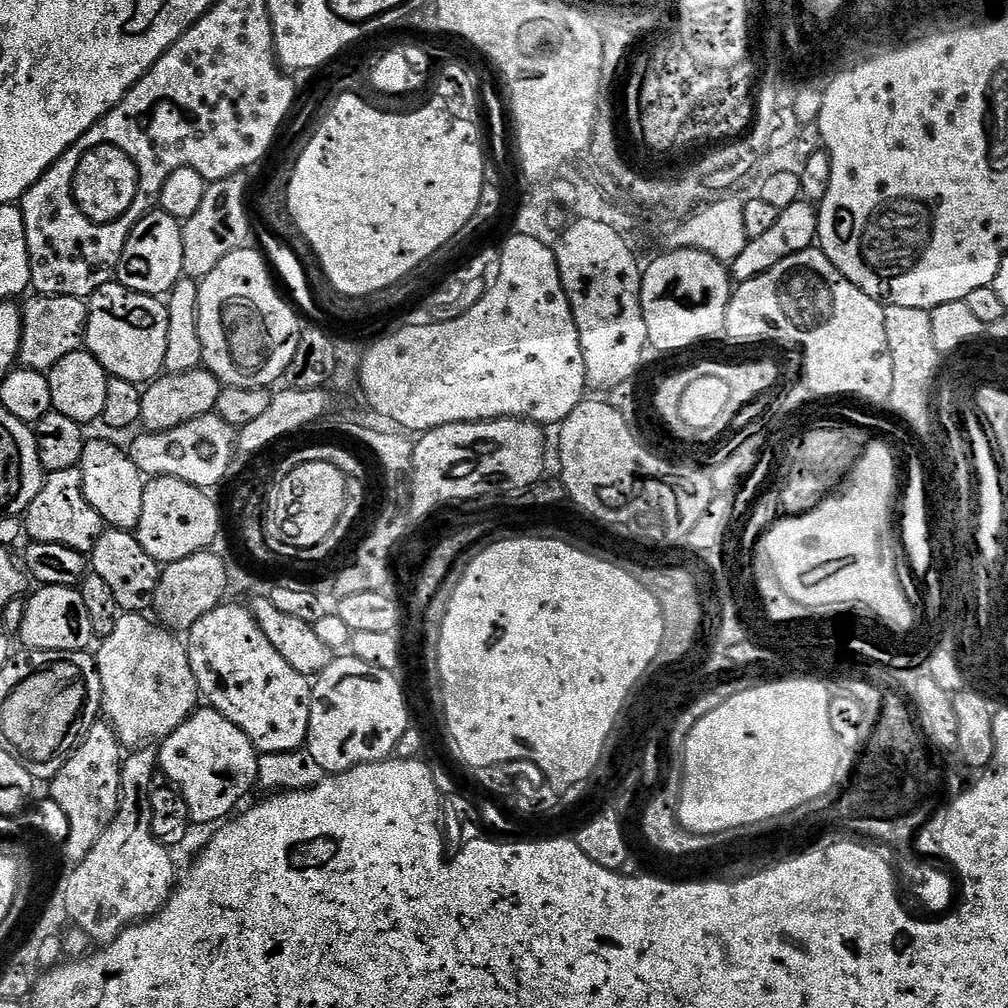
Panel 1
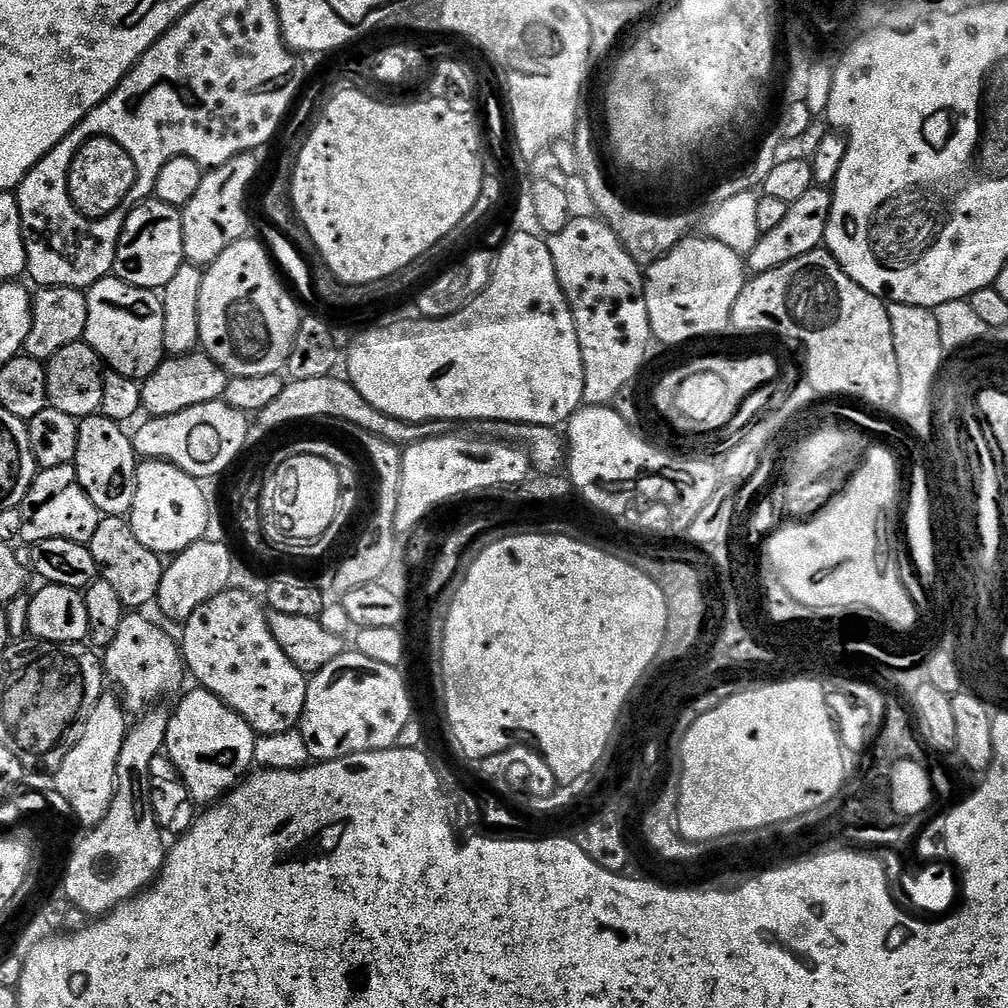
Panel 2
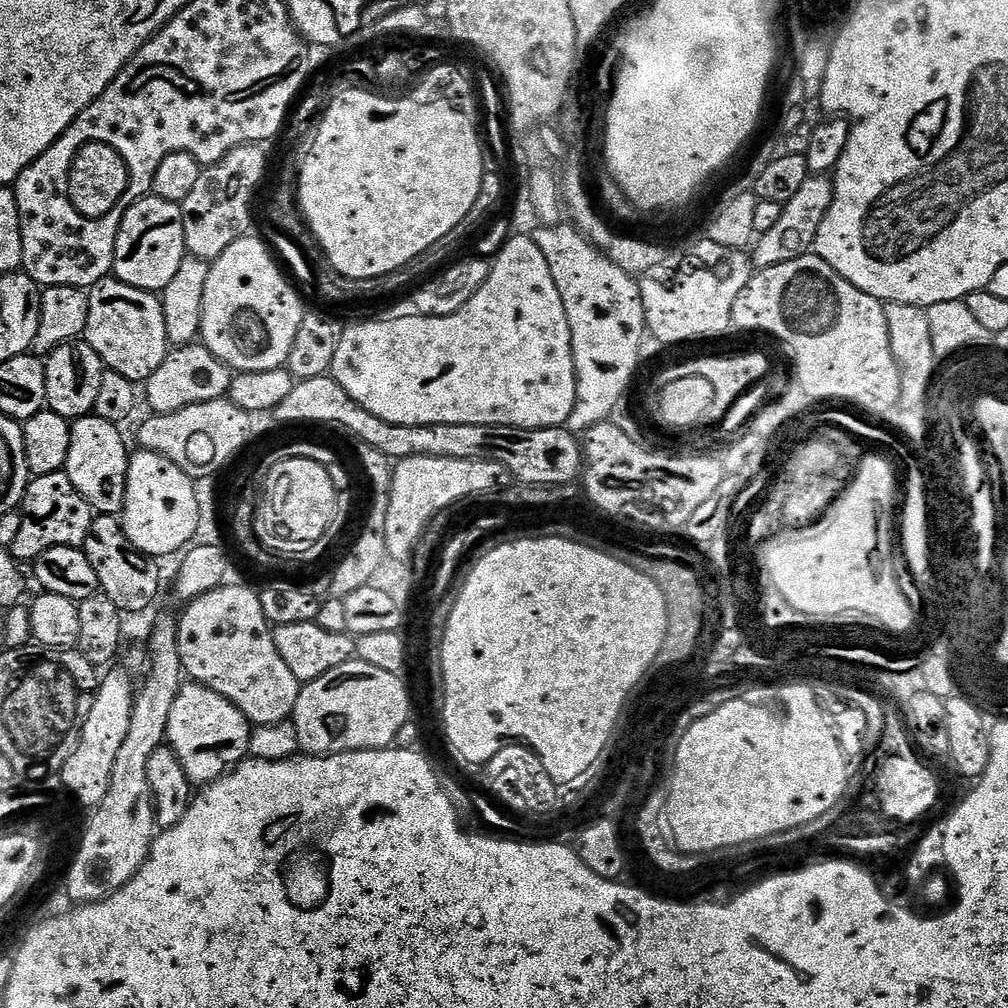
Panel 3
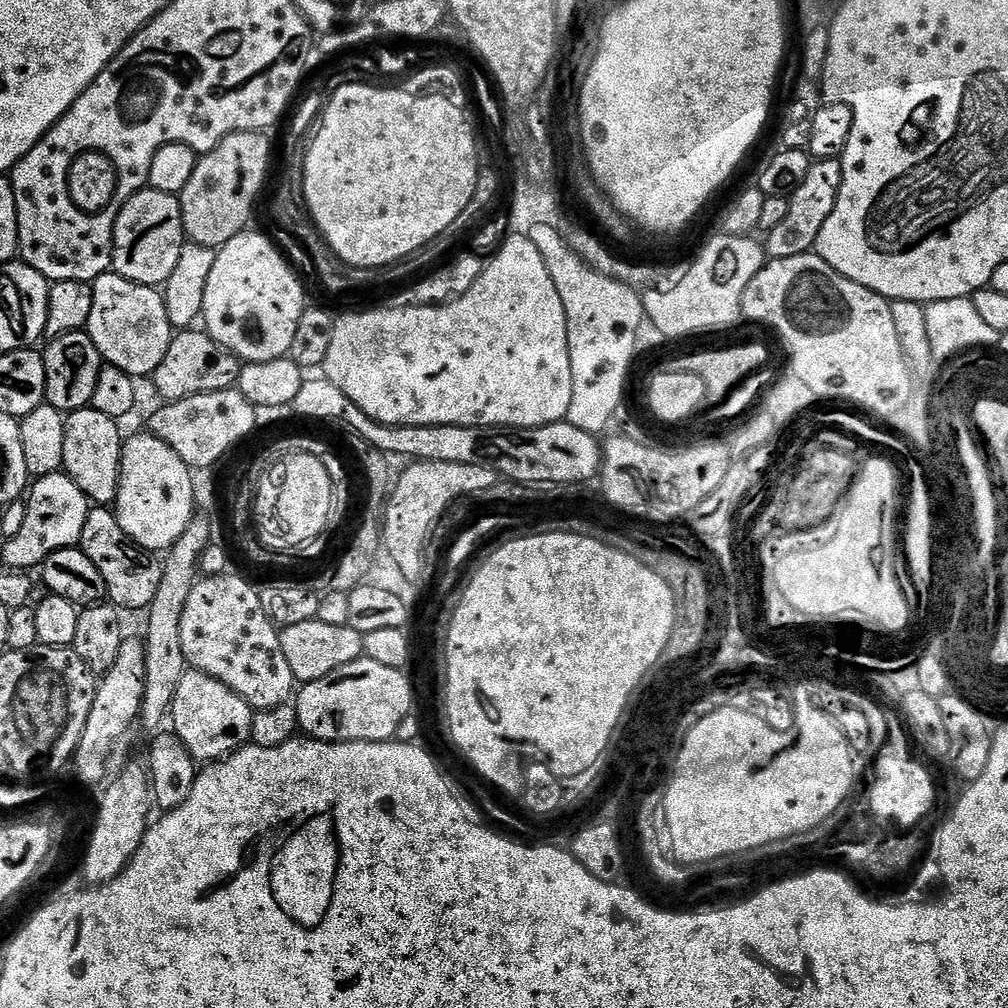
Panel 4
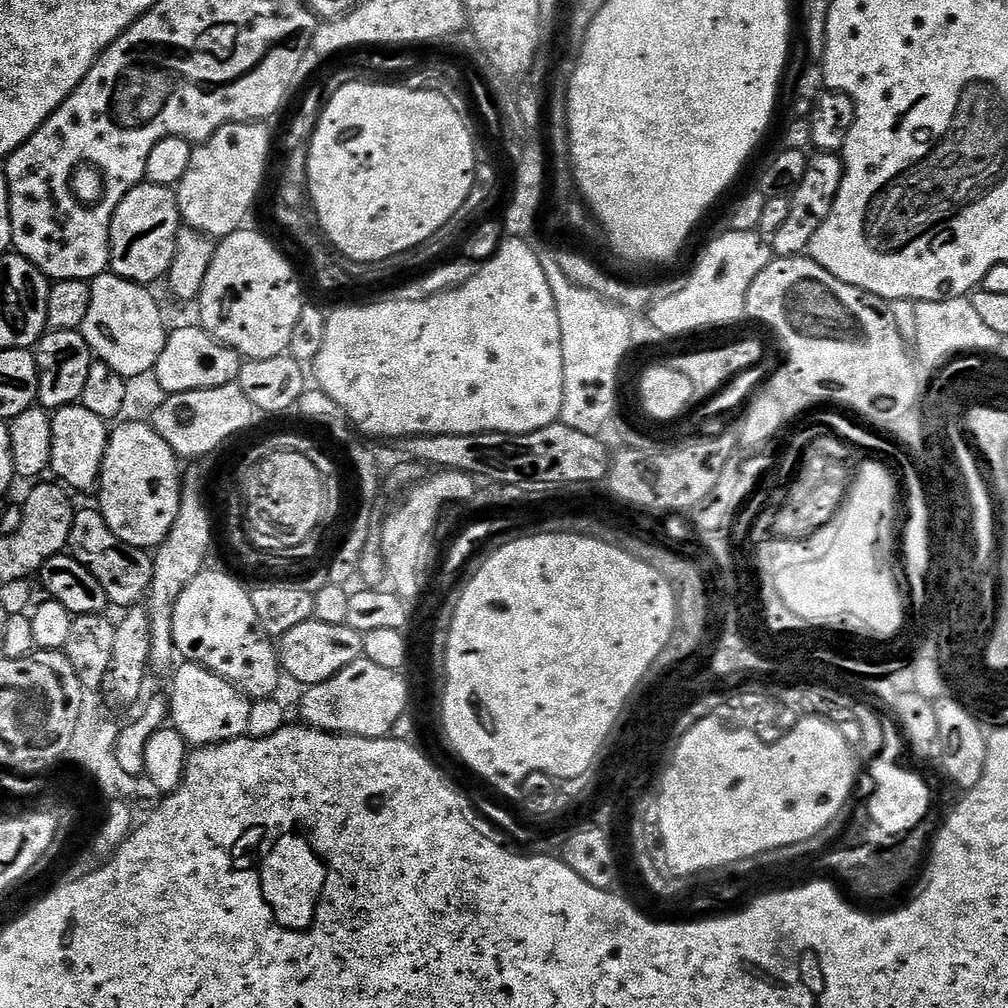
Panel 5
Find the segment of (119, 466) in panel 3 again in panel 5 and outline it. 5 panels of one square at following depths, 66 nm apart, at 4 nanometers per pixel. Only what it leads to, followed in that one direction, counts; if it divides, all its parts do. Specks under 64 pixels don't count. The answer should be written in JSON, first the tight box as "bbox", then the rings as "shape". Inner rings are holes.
{"bbox":[51,402,110,492],"shape":[[[80,402],[55,409],[51,413],[51,418],[51,475],[56,475],[55,479],[63,482],[69,489],[77,488],[80,492],[88,492],[92,488],[93,491],[100,482],[100,467],[102,466],[102,458],[106,454],[106,446],[110,435],[109,421],[84,408]],[[62,480],[65,480],[65,482]]]}

